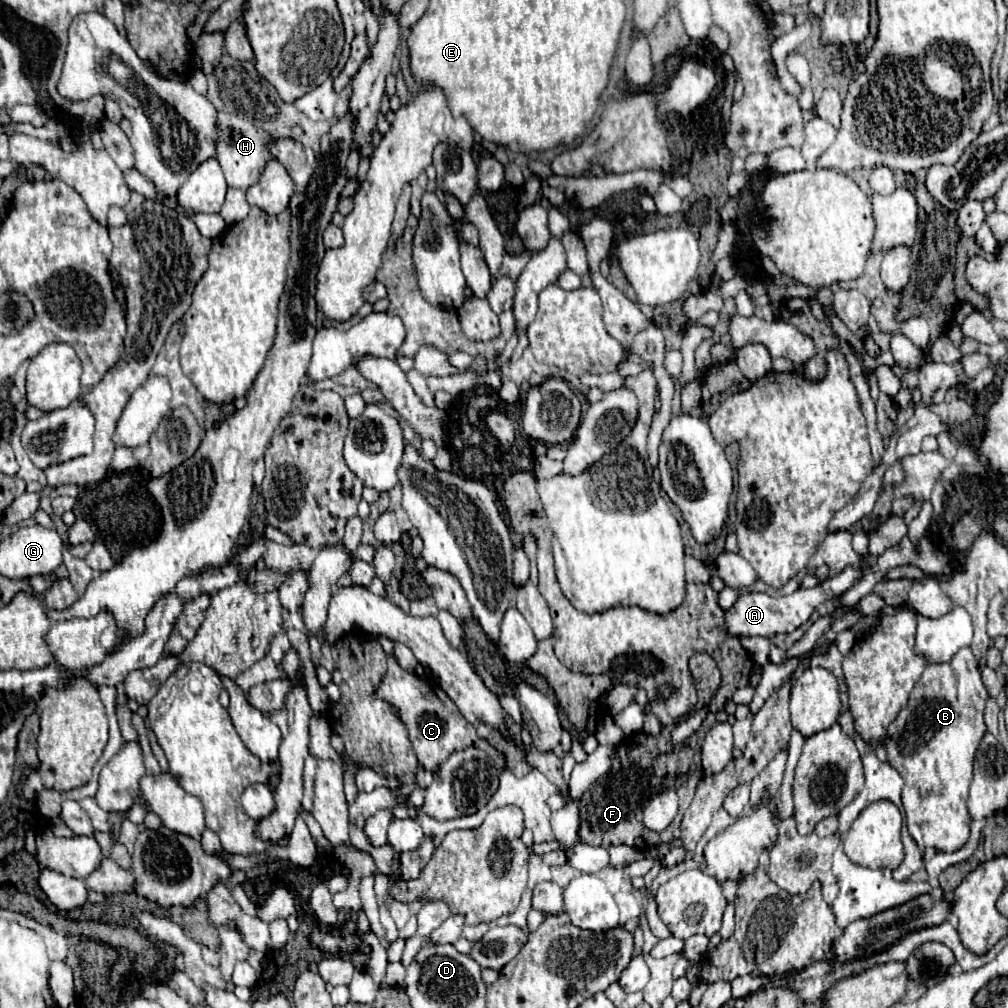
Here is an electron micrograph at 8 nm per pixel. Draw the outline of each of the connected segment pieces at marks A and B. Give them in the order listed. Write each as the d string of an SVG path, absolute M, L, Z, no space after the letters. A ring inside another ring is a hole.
M848 566L846 570L842 570L840 574L832 578L827 578L810 588L810 590L804 590L804 588L798 588L794 594L790 596L768 596L768 594L762 594L762 592L746 592L742 596L738 596L736 604L724 614L726 618L726 624L728 624L728 632L732 632L734 636L762 636L762 638L772 638L774 634L788 634L788 632L794 632L796 628L800 628L804 622L808 622L808 618L812 616L814 608L818 604L822 604L824 600L834 600L840 598L848 588L852 588L860 578L864 576L864 568L854 568L854 566Z
M962 648L952 656L950 662L928 664L922 678L918 680L908 708L890 724L890 740L886 744L888 762L900 772L906 786L902 790L902 804L906 812L908 832L920 848L934 848L936 852L956 852L968 842L970 836L970 812L968 812L968 790L972 782L972 764L976 748L986 732L984 708L988 702L988 692L980 676L978 660L970 648Z

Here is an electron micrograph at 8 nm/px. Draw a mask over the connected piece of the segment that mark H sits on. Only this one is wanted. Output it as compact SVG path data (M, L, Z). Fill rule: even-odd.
M218 112L218 138L216 138L216 158L224 170L226 182L230 188L240 188L240 190L248 190L252 184L256 184L262 176L262 170L266 168L266 164L274 158L270 152L270 144L274 142L274 138L254 126L252 122L236 116L236 114L228 114L228 112Z

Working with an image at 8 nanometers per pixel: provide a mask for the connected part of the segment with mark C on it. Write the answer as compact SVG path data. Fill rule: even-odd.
M388 654L388 668L386 674L382 676L382 682L376 686L376 698L392 704L392 708L398 712L400 720L404 722L404 726L408 728L408 738L412 742L414 754L418 758L418 764L422 770L428 772L436 772L436 768L440 768L440 764L456 750L464 750L464 748L480 748L486 754L490 754L490 758L494 760L494 764L498 768L504 768L504 756L498 754L488 740L478 738L476 728L472 724L468 724L462 716L462 712L458 710L458 706L442 692L434 682L424 682L418 676L402 670L398 666L398 662L394 660L394 656Z

